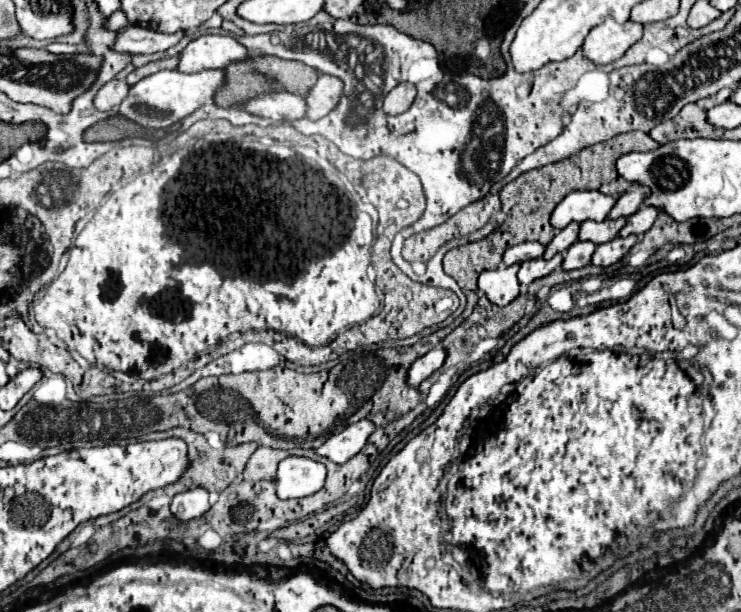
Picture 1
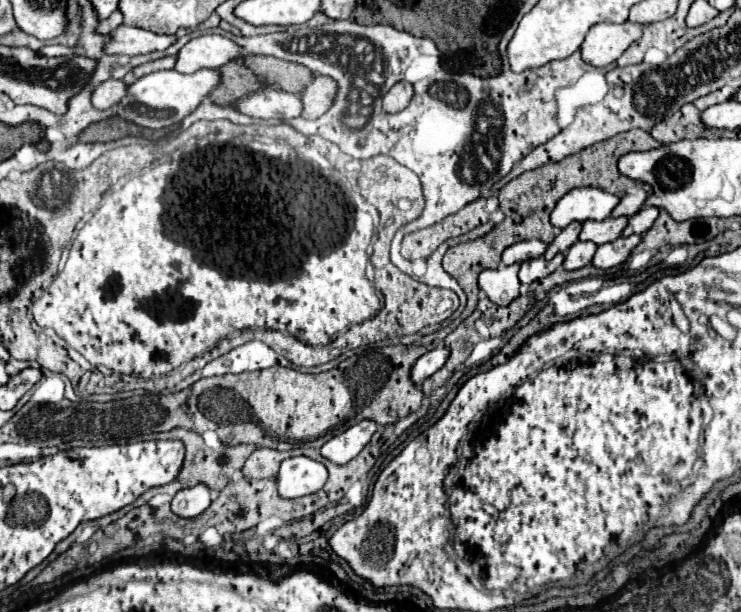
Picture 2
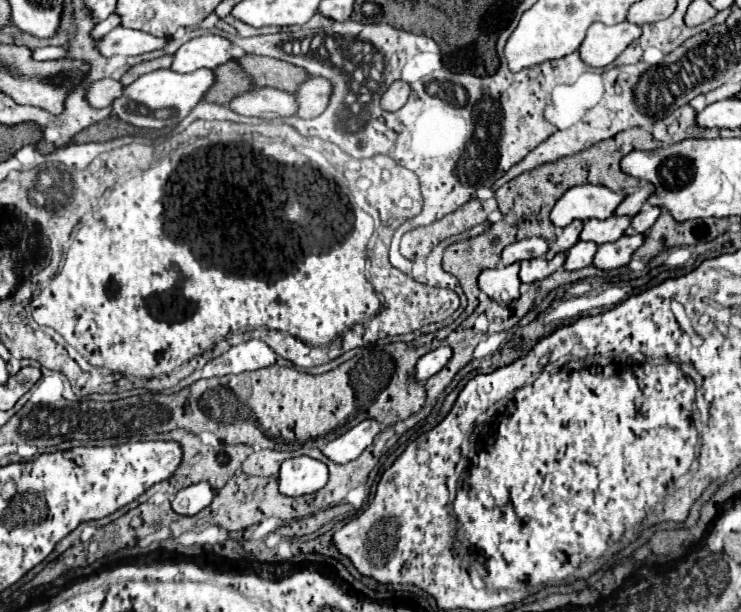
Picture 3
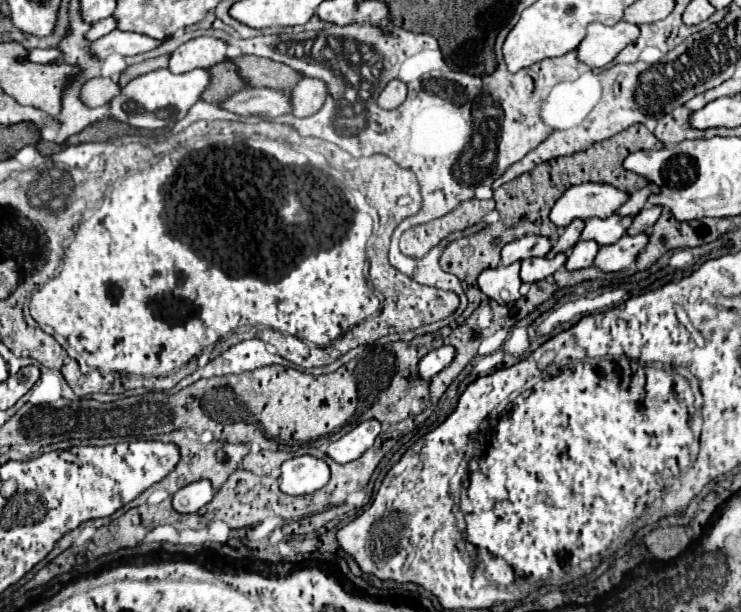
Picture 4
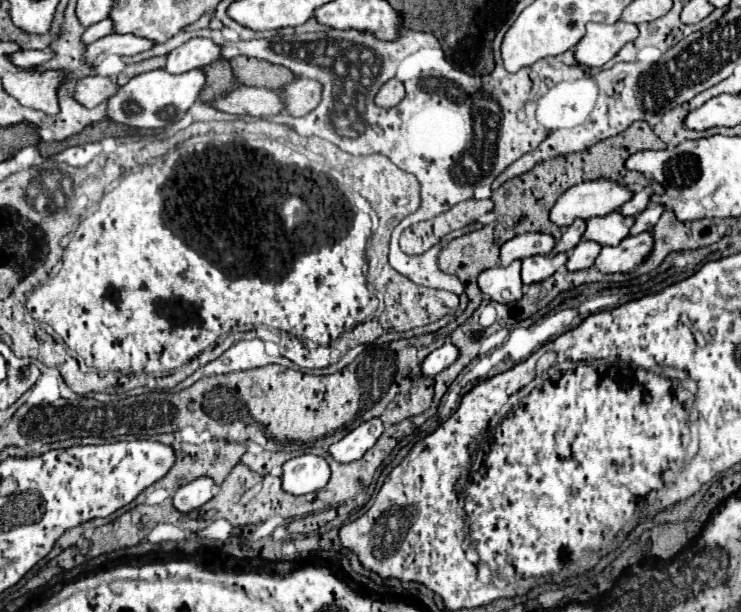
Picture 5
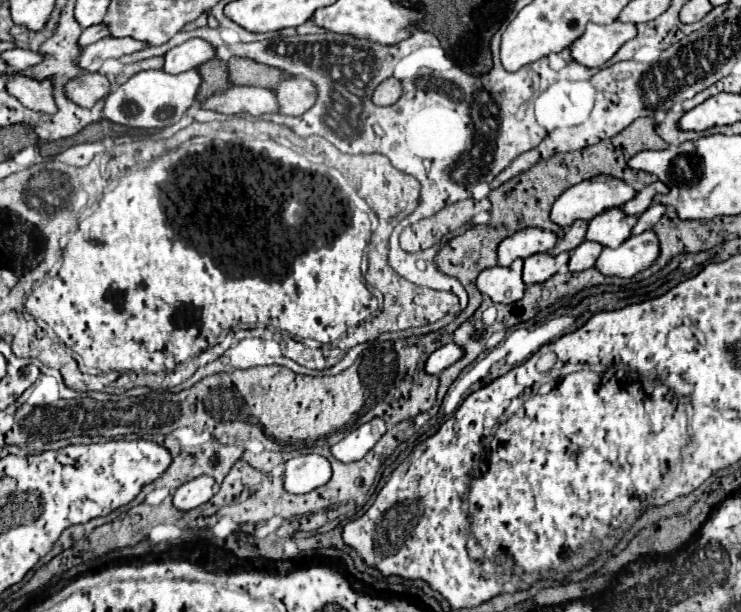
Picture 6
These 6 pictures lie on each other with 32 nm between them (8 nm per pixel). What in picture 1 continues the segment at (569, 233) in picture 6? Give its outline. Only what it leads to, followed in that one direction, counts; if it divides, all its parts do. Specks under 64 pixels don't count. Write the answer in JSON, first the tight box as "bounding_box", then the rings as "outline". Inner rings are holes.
{"bounding_box":[544,222,580,260],"outline":[[[570,222],[566,228],[558,230],[558,234],[552,238],[552,242],[546,246],[546,252],[544,252],[544,260],[550,260],[556,252],[566,252],[576,240],[578,240],[578,230],[580,230],[580,224],[578,222]]]}

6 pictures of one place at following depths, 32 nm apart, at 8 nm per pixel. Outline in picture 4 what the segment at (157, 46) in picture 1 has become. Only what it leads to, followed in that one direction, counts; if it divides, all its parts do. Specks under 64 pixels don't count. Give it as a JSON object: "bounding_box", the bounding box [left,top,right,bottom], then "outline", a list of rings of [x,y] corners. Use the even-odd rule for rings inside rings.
{"bounding_box":[92,28,162,60],"outline":[[[116,28],[110,34],[106,34],[104,38],[92,42],[92,52],[104,60],[110,54],[136,56],[136,54],[148,52],[160,44],[162,44],[162,40],[152,40],[150,36],[144,36],[138,32],[120,32],[120,28]]]}

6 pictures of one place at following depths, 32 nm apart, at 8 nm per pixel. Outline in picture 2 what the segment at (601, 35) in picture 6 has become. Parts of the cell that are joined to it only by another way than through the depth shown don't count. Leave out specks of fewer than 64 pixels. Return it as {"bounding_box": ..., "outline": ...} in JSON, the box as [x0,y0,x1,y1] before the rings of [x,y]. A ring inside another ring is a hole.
{"bounding_box":[580,22,642,66],"outline":[[[602,22],[590,28],[580,46],[582,58],[594,66],[608,66],[616,62],[630,44],[642,36],[642,24]]]}

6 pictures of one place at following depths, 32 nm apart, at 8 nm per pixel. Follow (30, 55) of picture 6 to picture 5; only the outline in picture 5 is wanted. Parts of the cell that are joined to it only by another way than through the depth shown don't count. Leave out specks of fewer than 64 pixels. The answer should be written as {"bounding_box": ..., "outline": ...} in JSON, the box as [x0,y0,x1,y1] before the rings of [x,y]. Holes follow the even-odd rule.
{"bounding_box":[10,50,54,68],"outline":[[[24,50],[24,52],[12,54],[10,58],[16,66],[28,68],[28,66],[40,66],[40,64],[48,62],[50,58],[54,58],[54,52],[52,50]]]}

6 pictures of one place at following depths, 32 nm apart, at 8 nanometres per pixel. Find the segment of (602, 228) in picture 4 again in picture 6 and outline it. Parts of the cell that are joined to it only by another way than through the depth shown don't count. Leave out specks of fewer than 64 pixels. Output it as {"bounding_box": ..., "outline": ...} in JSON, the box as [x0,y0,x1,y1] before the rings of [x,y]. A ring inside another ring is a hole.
{"bounding_box":[586,208,636,248],"outline":[[[610,208],[608,212],[588,222],[586,240],[594,240],[602,246],[618,248],[630,236],[634,224],[636,224],[636,216],[626,216],[620,208]]]}

